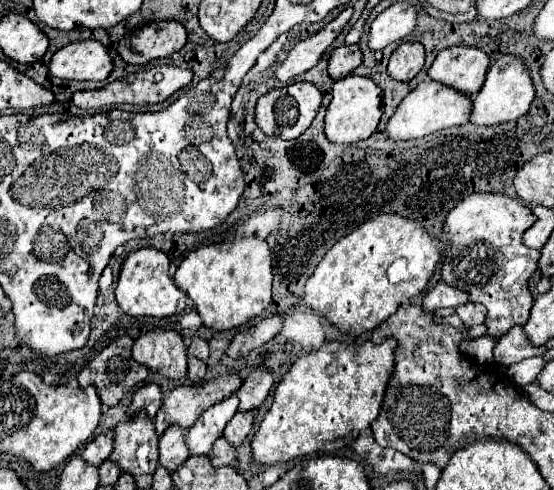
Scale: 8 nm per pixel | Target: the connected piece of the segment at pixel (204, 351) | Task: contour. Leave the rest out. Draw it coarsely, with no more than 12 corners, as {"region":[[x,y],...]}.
{"region":[[192,338],[188,354],[206,362],[208,342]]}

